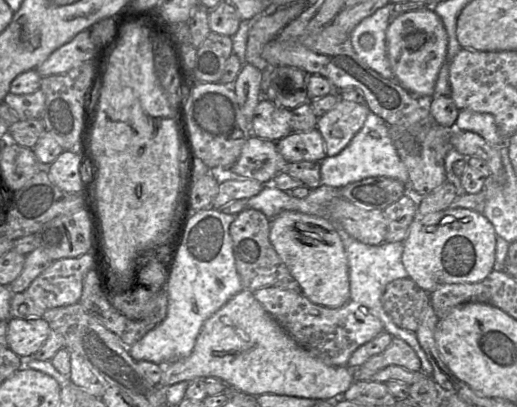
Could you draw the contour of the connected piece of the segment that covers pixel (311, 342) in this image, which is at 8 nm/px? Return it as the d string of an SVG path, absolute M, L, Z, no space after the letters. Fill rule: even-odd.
M277 287L253 291L255 299L309 354L331 366L348 366L351 354L384 331L383 323L366 307L352 300L339 308L317 305L302 293Z

